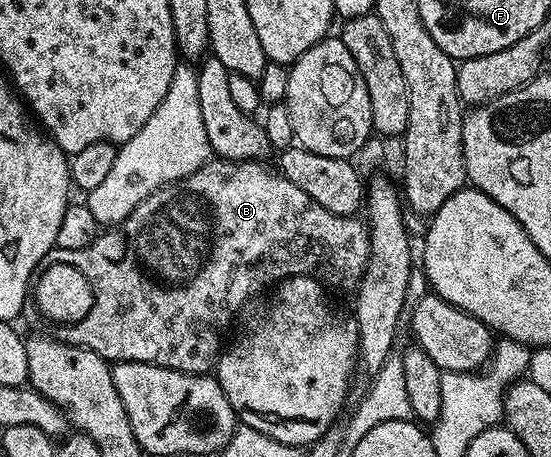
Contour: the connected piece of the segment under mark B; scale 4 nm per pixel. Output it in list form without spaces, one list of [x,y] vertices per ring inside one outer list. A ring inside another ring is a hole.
[[[210,159],[206,161],[203,167],[199,167],[199,171],[187,175],[182,181],[174,181],[164,185],[162,189],[155,190],[151,195],[147,195],[147,199],[143,199],[143,203],[139,203],[139,207],[135,207],[135,211],[131,211],[131,215],[127,215],[127,219],[123,219],[118,225],[112,226],[108,231],[98,232],[97,236],[93,238],[93,242],[99,243],[103,253],[113,253],[113,269],[123,271],[123,273],[115,273],[117,283],[125,283],[123,285],[123,297],[117,297],[117,299],[101,297],[101,301],[94,301],[97,311],[88,311],[85,318],[58,328],[58,333],[55,333],[56,340],[95,351],[95,355],[99,355],[103,360],[110,363],[138,361],[148,365],[158,365],[164,369],[177,369],[180,373],[212,374],[217,358],[223,352],[221,340],[224,339],[229,324],[236,319],[237,312],[252,297],[259,296],[265,288],[268,290],[270,287],[286,281],[288,277],[304,277],[316,274],[318,272],[316,269],[325,261],[327,268],[341,269],[341,285],[343,288],[349,289],[349,291],[356,290],[357,286],[361,284],[361,276],[364,275],[369,262],[369,227],[362,218],[361,221],[359,218],[360,216],[357,215],[352,217],[335,215],[331,211],[327,211],[327,207],[319,207],[319,203],[315,203],[315,199],[311,199],[307,195],[307,191],[299,191],[299,187],[295,187],[295,183],[288,181],[279,171],[273,170],[272,173],[261,161]]]

